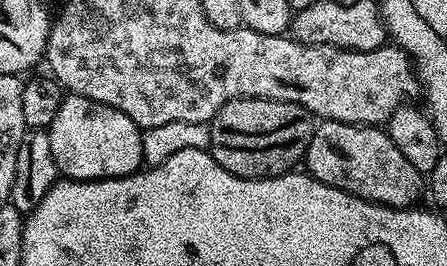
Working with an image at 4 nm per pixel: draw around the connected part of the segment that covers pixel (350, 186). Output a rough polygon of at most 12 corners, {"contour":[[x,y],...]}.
{"contour":[[316,123],[305,168],[323,184],[414,208],[425,176],[379,126]]}

